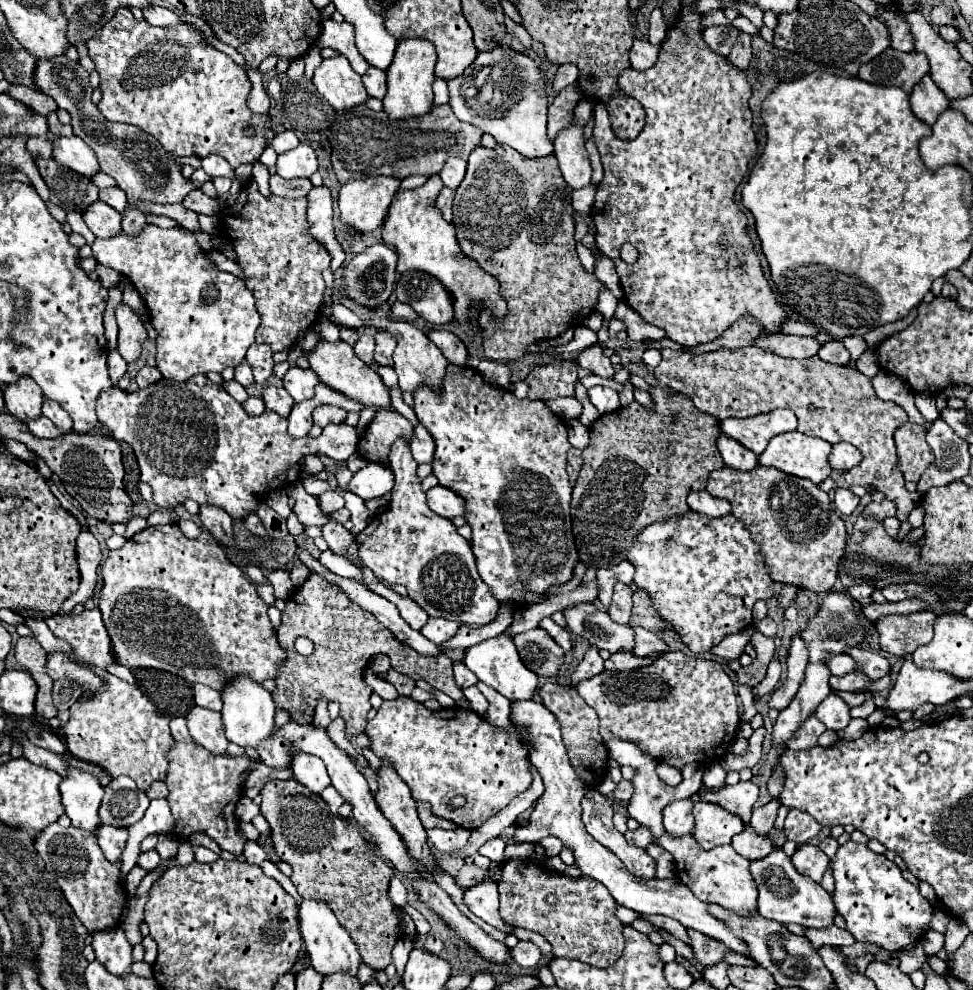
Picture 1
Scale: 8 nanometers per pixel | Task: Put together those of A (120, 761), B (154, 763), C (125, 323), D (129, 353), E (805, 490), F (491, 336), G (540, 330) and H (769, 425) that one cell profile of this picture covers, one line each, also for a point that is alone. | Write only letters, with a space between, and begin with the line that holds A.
A B
C D
E
F G
H

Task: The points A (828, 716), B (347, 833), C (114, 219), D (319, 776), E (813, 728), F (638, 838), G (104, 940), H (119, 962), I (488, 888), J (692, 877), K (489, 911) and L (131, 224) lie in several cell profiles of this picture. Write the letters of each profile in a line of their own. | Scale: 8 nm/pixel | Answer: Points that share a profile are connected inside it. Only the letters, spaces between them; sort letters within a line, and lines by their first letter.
A
B
C
D
E
F
G H
I K
J
L

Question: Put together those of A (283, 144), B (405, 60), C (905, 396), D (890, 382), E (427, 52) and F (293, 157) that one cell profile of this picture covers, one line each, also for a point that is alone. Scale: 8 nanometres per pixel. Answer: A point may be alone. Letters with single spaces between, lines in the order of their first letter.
A
B E
C D
F

